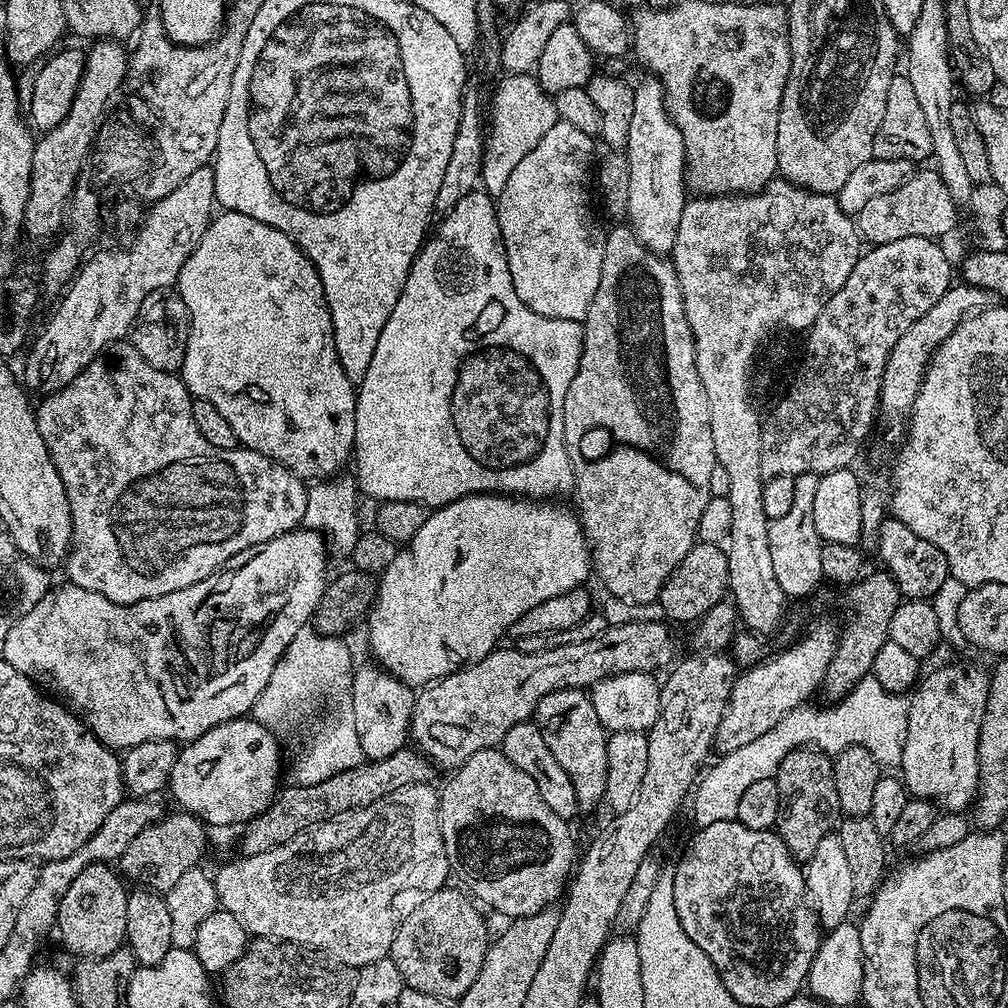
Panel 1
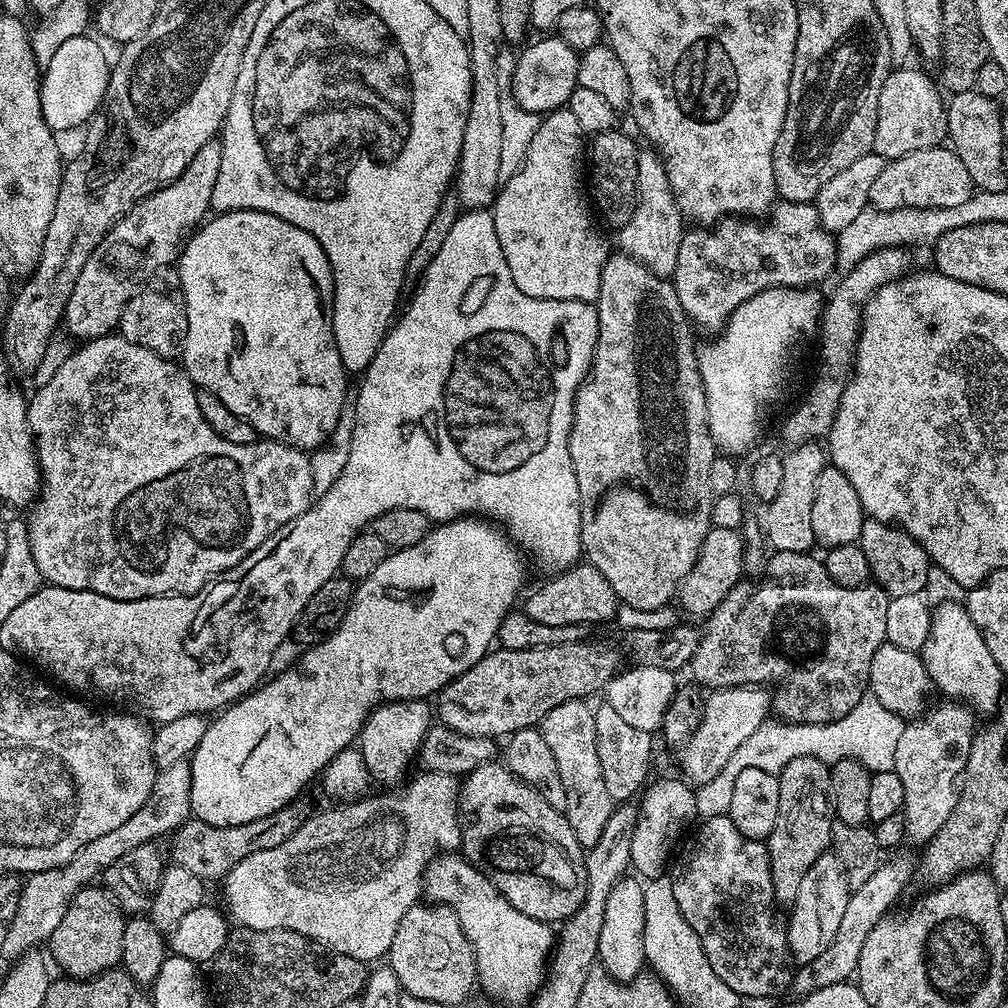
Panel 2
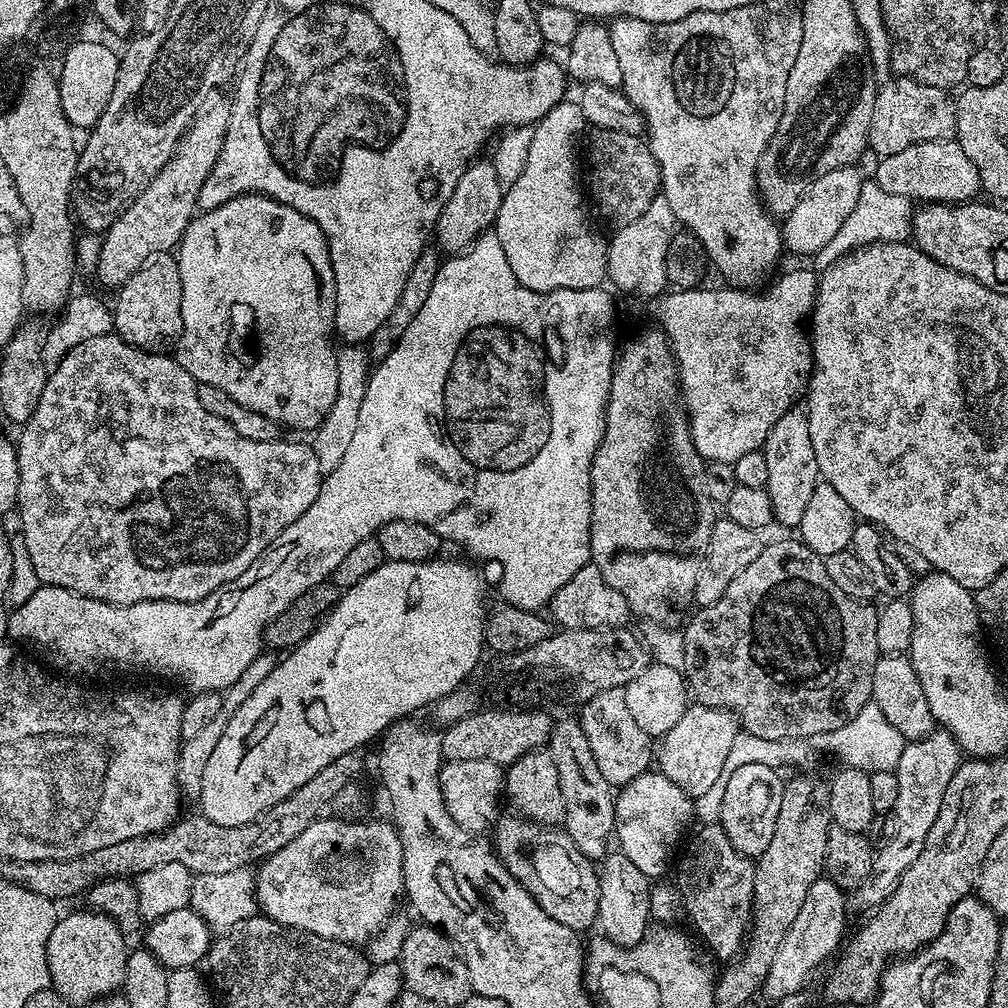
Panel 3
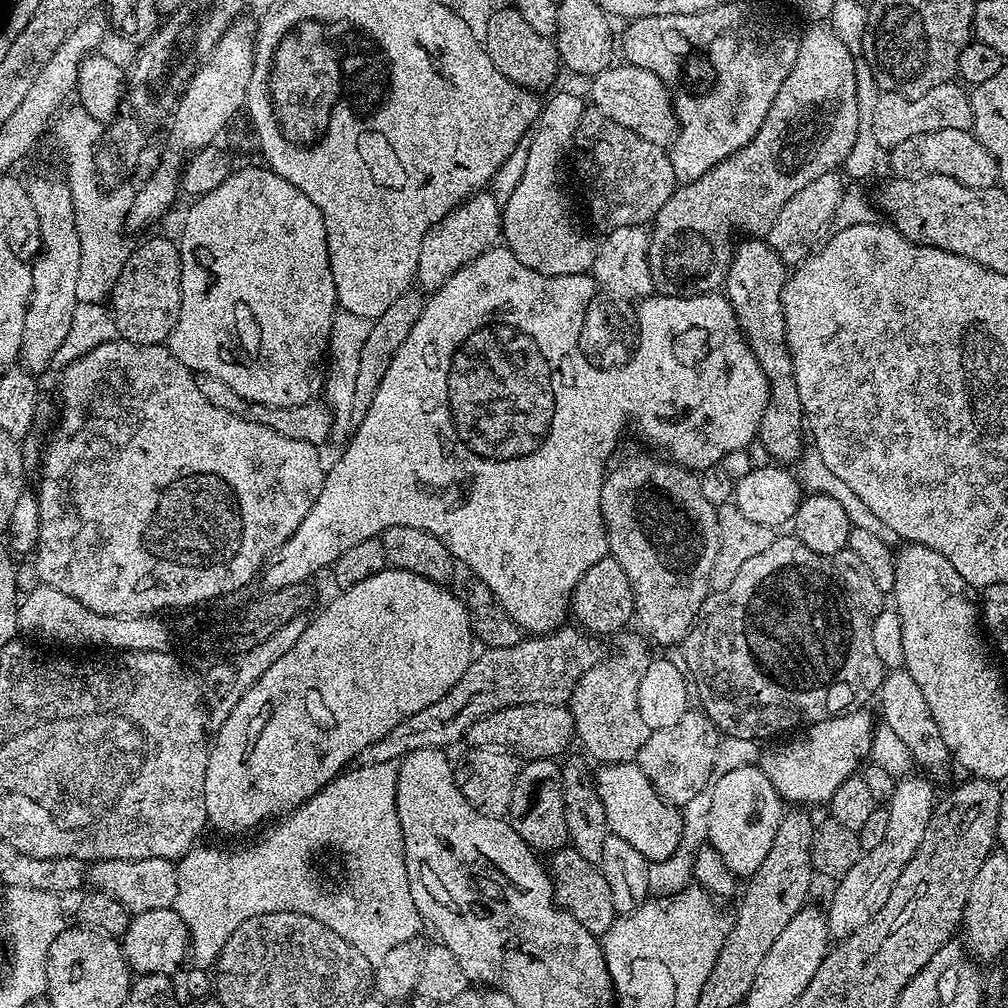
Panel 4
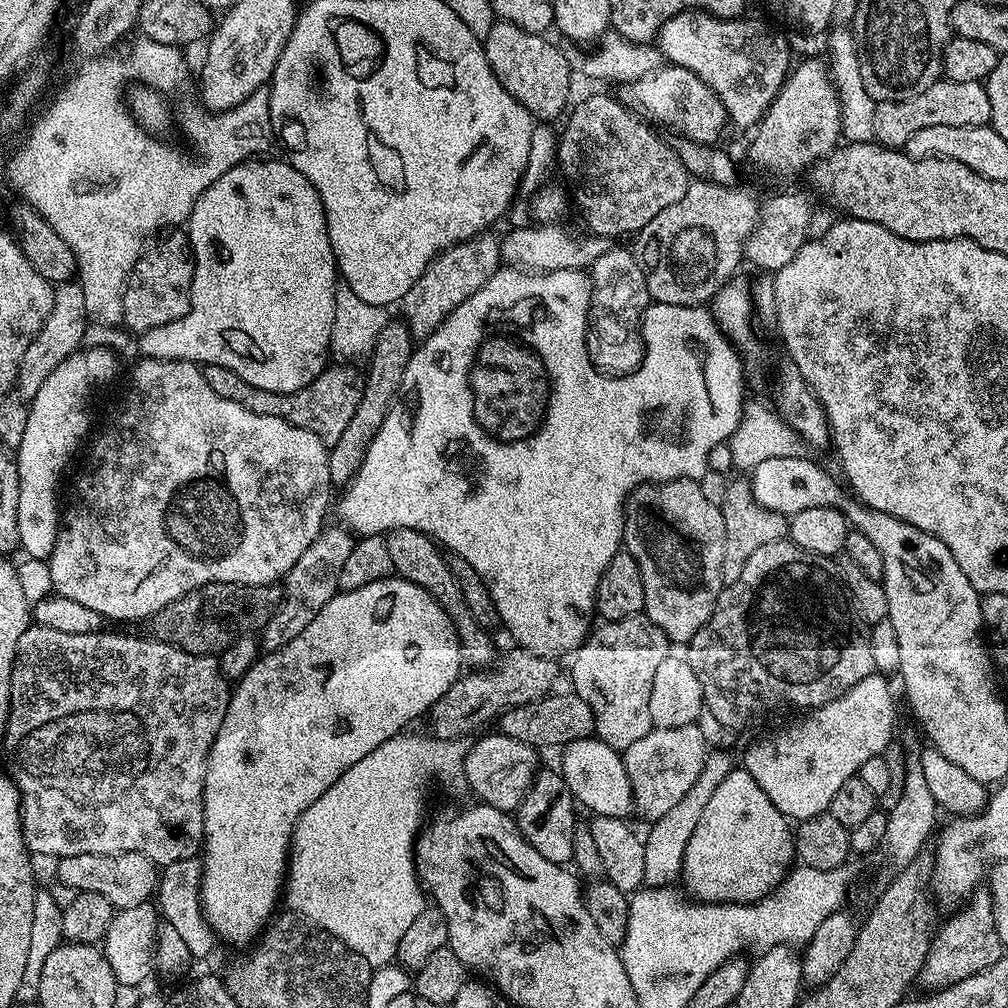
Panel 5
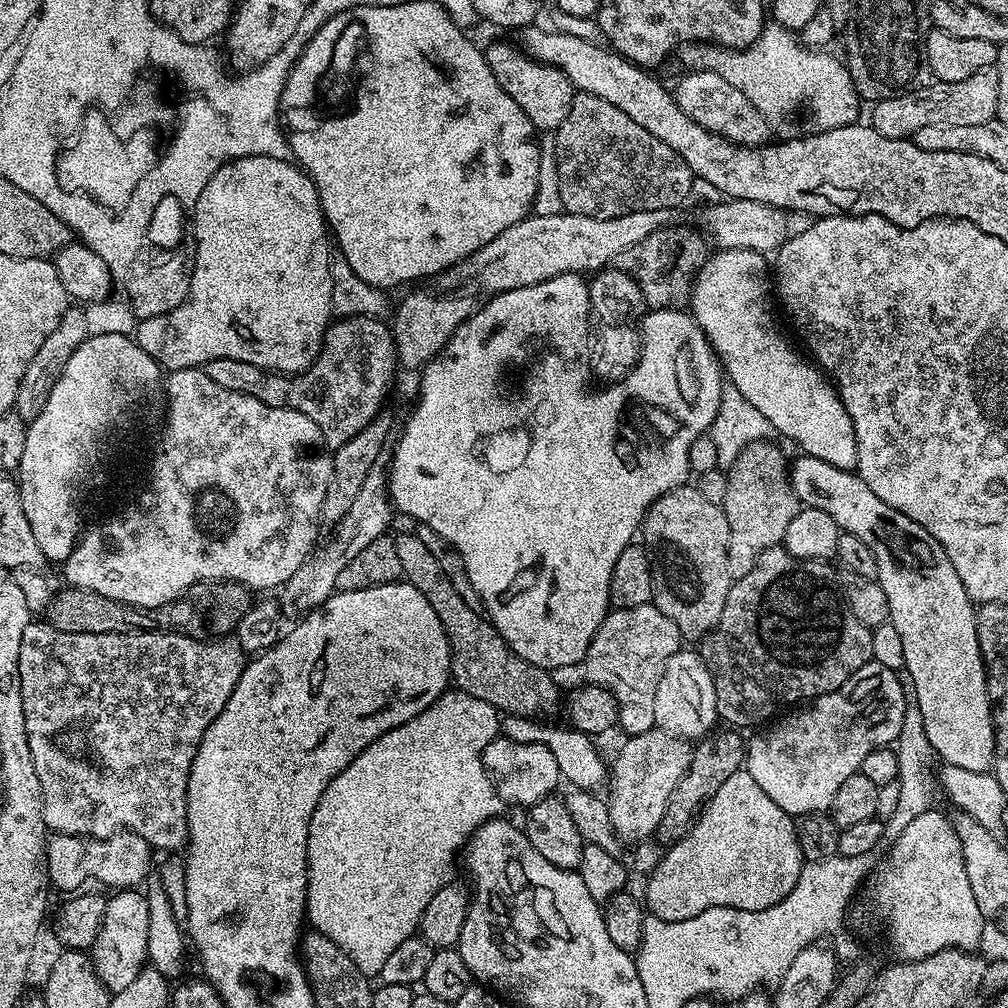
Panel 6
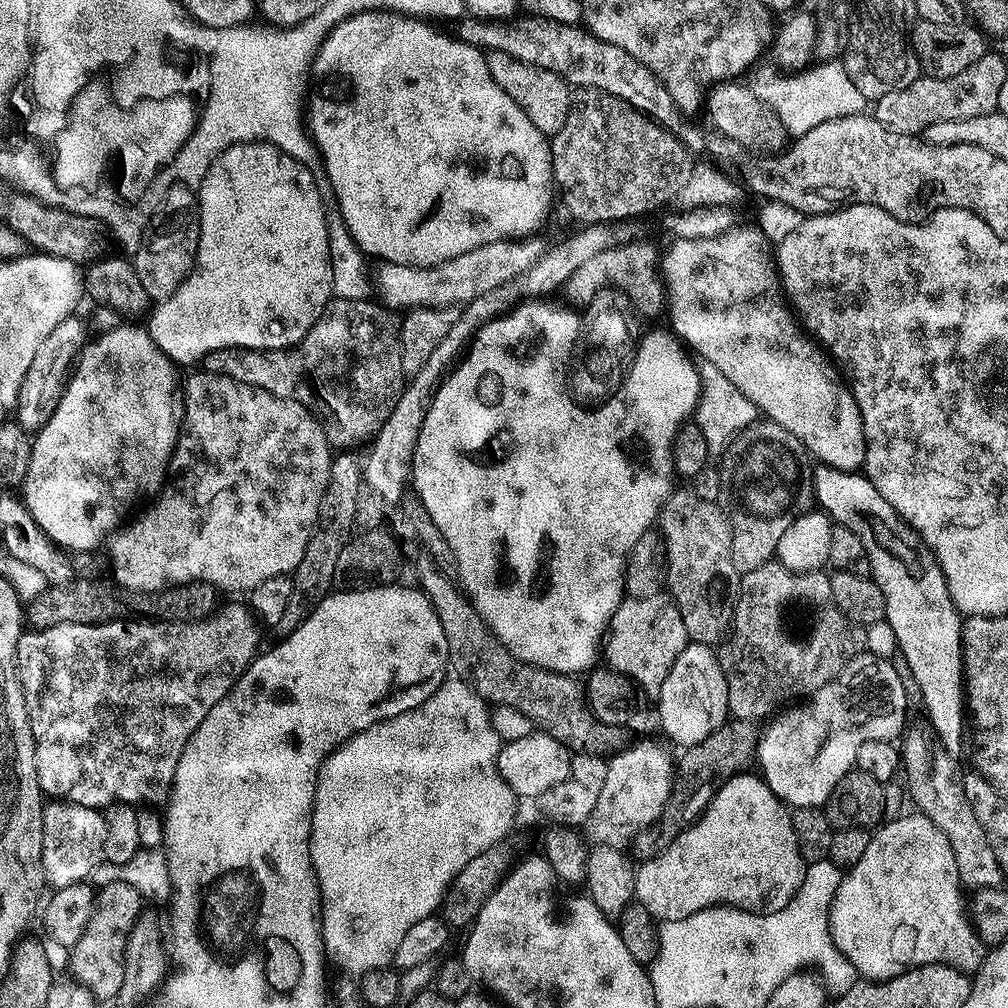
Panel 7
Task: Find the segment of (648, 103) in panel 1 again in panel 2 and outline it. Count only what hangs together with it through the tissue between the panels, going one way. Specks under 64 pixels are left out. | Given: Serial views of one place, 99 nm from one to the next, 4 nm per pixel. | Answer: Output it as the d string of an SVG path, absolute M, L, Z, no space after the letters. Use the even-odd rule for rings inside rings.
M655 150L638 151L638 188L636 189L636 209L626 222L624 227L619 229L620 236L619 251L624 252L630 258L637 260L642 266L646 266L656 276L665 278L671 277L674 266L678 266L678 246L682 242L686 231L686 221L680 215L680 207L676 204L674 194L670 190L670 178L666 178L664 161L661 160L659 152Z

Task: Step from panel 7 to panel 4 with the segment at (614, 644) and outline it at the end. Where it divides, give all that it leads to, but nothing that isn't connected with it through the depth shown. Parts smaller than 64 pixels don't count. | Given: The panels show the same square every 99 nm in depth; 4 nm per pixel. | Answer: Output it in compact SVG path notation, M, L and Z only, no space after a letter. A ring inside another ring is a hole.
M632 631L619 633L615 637L616 649L613 652L611 649L598 666L582 674L578 686L572 691L570 707L576 723L576 736L579 743L580 740L584 743L583 751L593 761L601 760L600 764L604 766L635 761L650 731L638 706L638 686L654 656L648 653L649 641L639 631Z

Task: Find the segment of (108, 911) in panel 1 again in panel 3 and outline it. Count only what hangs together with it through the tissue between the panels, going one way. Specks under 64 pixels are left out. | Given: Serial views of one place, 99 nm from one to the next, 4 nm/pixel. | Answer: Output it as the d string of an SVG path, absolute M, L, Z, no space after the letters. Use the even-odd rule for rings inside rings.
M83 910L72 912L69 916L61 915L51 931L50 940L46 942L46 962L49 964L50 987L58 993L69 1005L91 1005L94 1000L102 1000L105 996L119 993L126 978L126 962L130 945L126 941L126 933L118 930L116 923L106 914Z

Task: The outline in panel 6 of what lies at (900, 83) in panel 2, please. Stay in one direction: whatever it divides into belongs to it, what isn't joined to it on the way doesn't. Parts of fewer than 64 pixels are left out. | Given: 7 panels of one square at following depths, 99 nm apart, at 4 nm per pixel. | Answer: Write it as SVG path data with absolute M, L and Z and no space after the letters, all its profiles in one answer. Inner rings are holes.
M990 67L986 70L978 70L978 74L970 74L970 78L962 78L962 82L937 80L924 88L915 87L912 91L901 96L875 101L871 108L870 123L873 128L878 130L878 134L886 134L886 138L898 138L899 140L912 138L915 137L918 130L922 130L922 126L935 126L937 122L942 122L946 126L982 126L996 119L998 74L995 67Z

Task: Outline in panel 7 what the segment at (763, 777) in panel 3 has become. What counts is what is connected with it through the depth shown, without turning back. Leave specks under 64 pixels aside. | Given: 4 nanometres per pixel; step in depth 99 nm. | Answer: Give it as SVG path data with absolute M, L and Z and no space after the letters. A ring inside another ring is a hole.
M741 774L732 780L727 780L725 784L721 785L715 791L715 796L709 802L708 807L705 808L700 816L695 821L690 823L684 832L678 834L674 842L670 843L668 849L652 859L643 861L636 869L636 900L643 906L652 919L657 922L666 920L681 920L682 918L690 918L694 914L698 914L707 908L714 908L717 906L727 906L730 908L740 908L743 912L777 912L782 910L782 906L786 906L790 899L790 887L799 886L804 880L804 870L806 861L800 854L800 847L796 841L796 836L792 832L792 825L790 823L790 808L783 800L779 800L774 794L774 790L770 790L770 786L759 775Z

